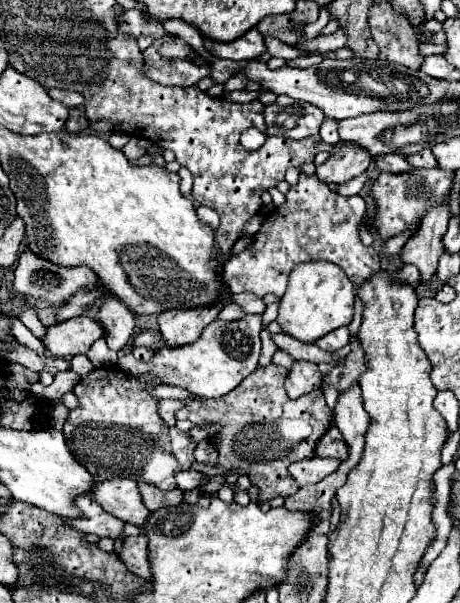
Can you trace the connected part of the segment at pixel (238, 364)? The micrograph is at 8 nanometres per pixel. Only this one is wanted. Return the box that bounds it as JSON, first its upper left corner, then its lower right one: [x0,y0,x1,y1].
[117,314,263,398]

